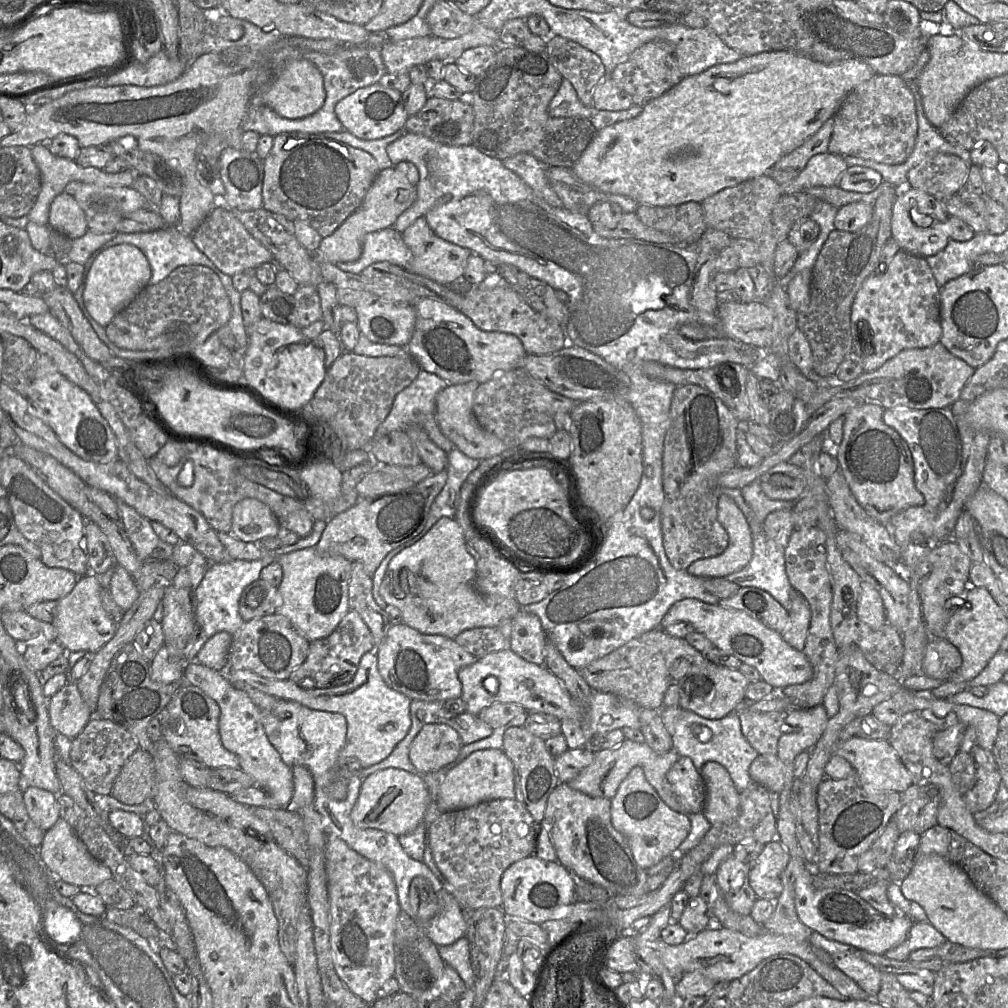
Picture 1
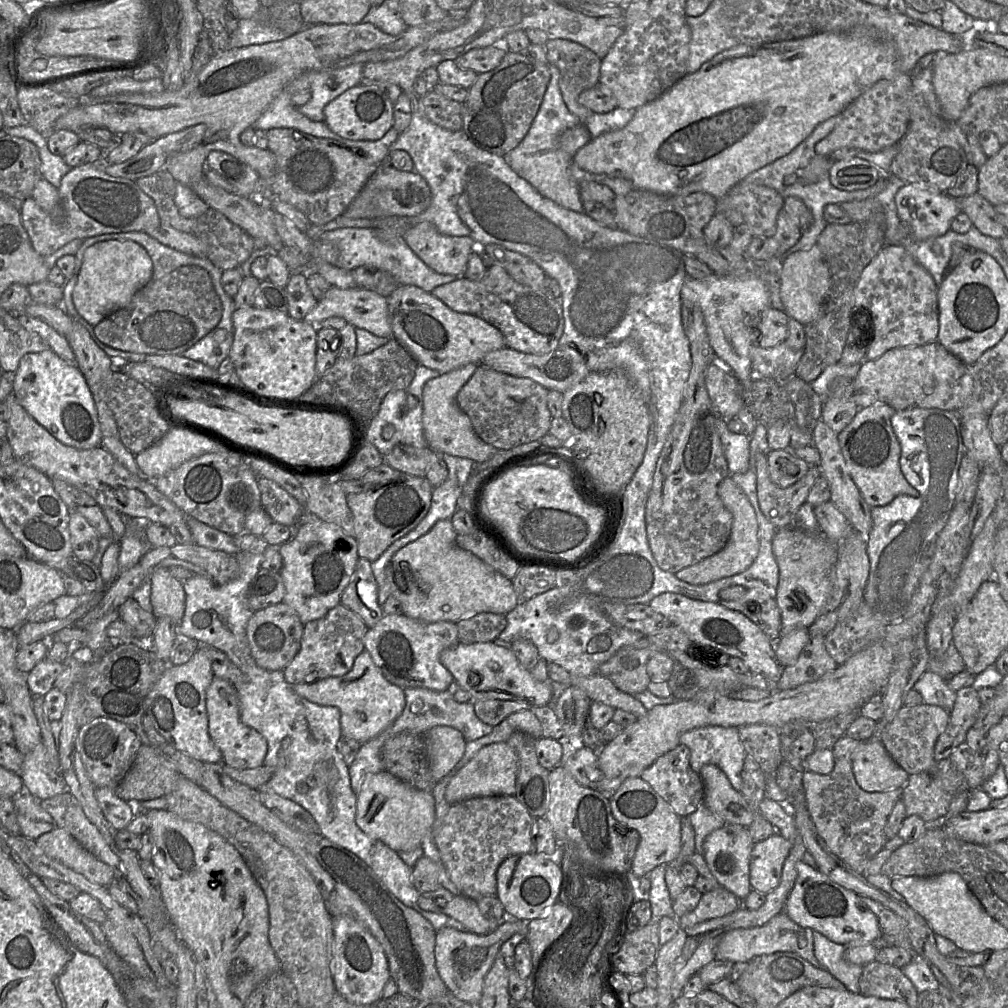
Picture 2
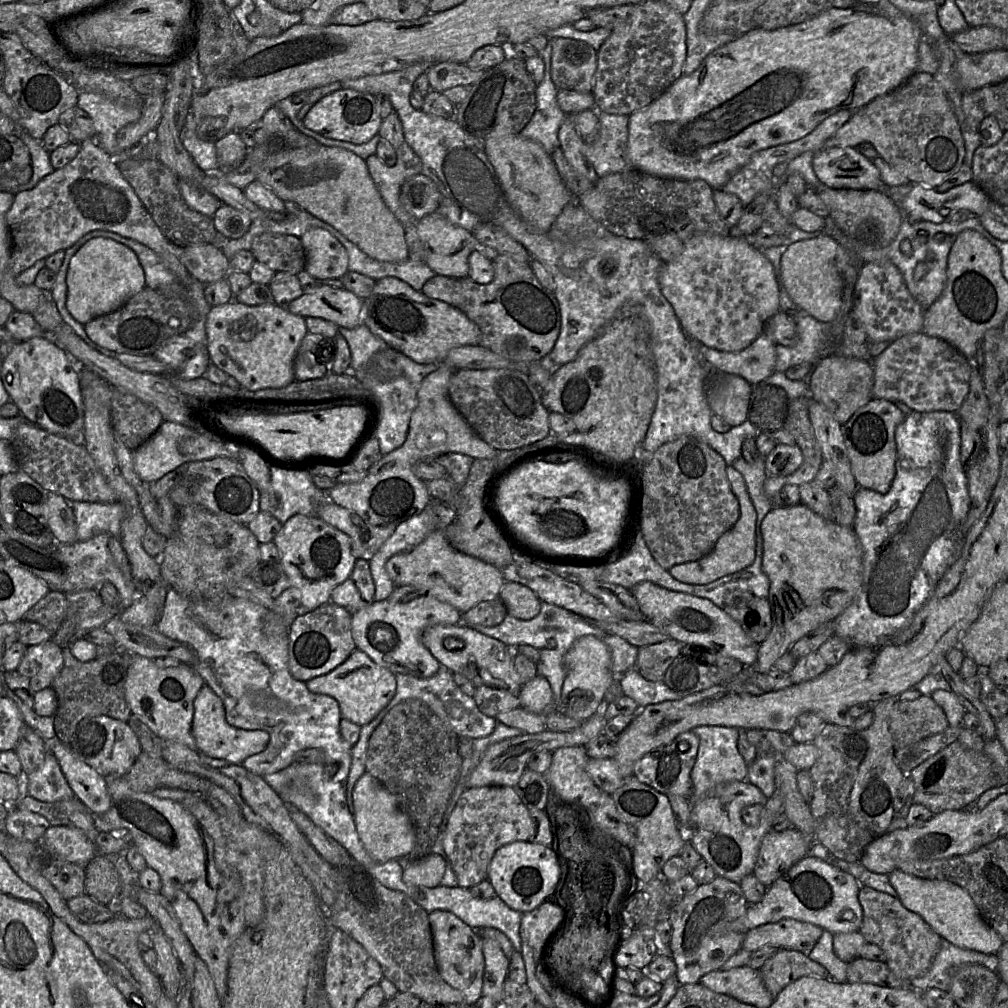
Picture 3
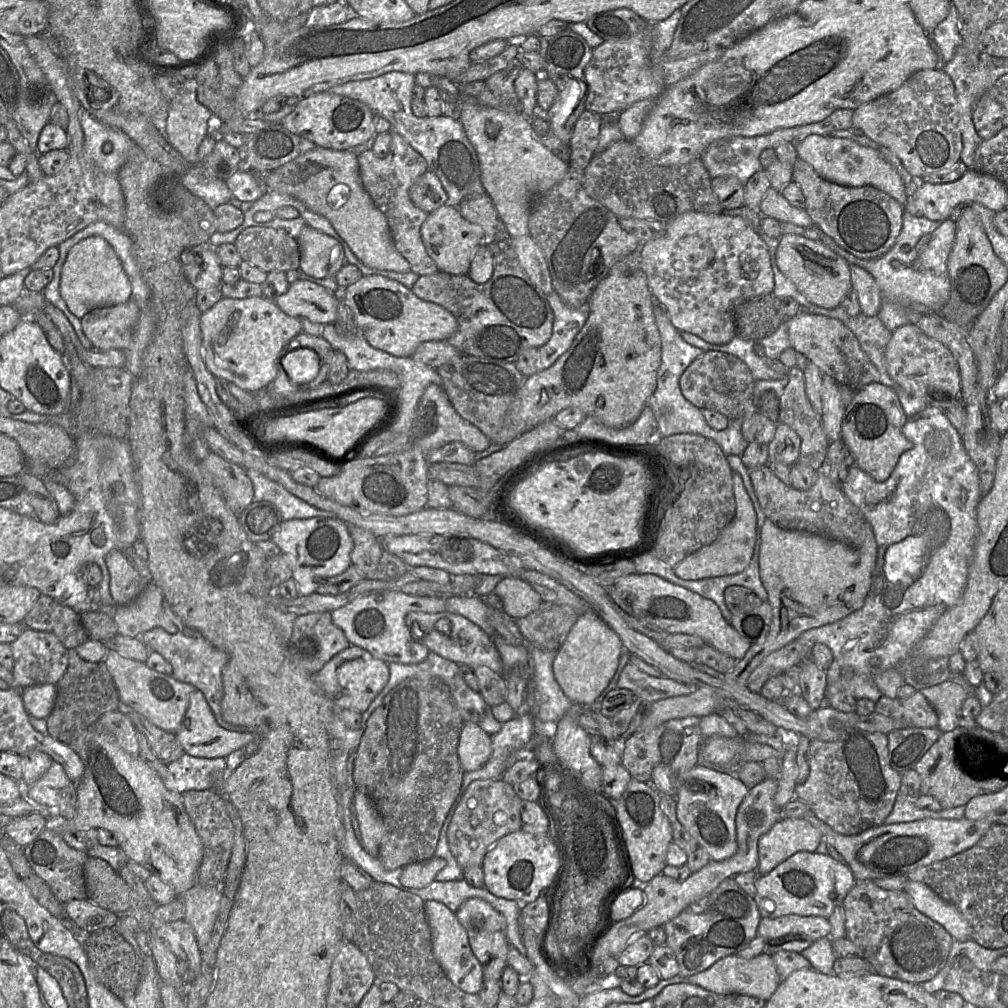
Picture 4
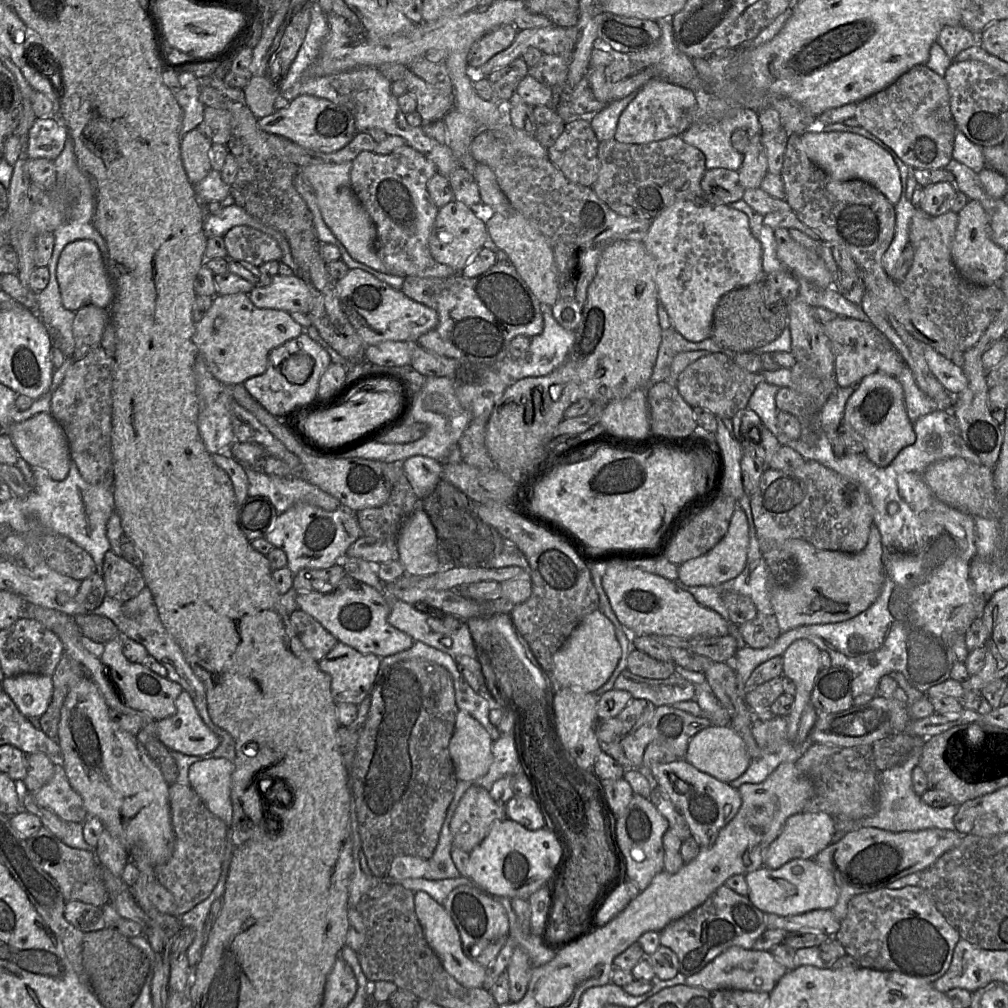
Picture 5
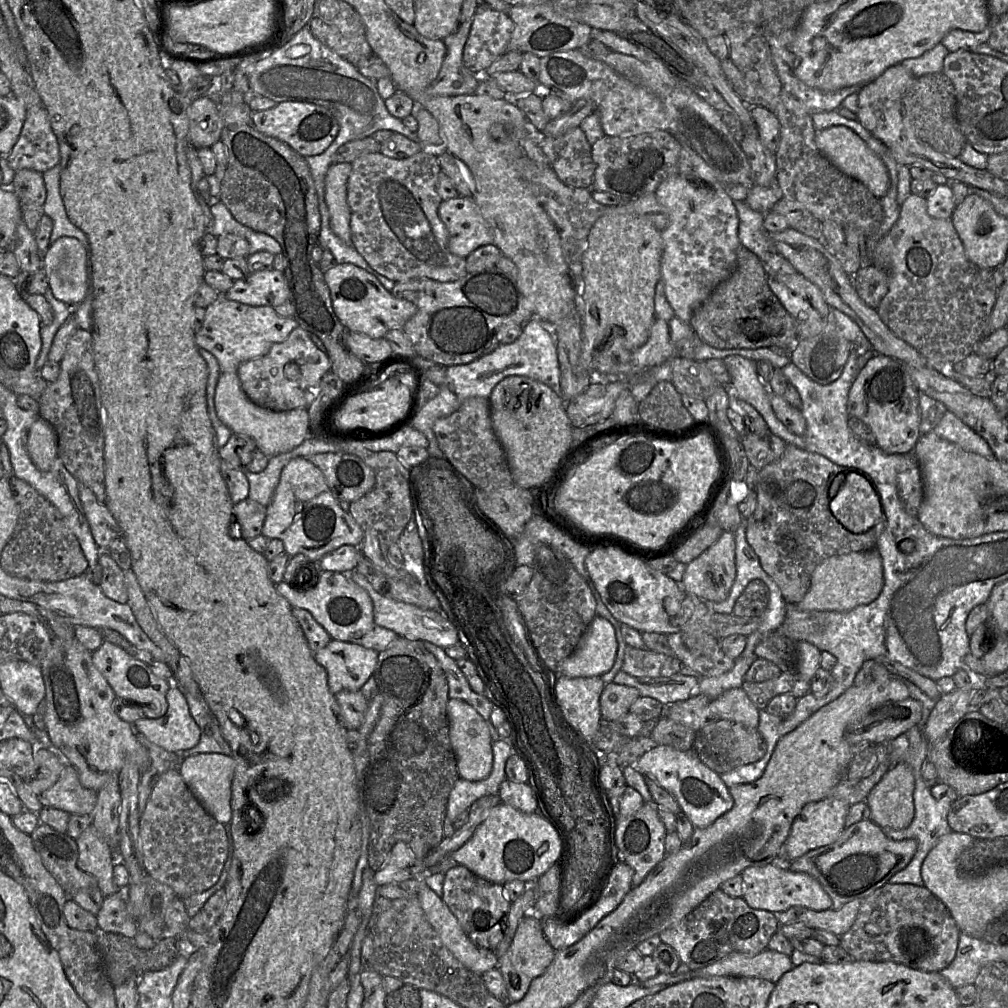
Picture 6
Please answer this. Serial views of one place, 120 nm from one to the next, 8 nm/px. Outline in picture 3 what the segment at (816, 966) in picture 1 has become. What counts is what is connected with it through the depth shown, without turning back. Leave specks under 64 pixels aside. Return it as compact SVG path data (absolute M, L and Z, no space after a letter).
M786 918L749 930L742 949L755 952L765 945L771 945L779 950L795 950L809 956L823 932L824 929L815 924Z

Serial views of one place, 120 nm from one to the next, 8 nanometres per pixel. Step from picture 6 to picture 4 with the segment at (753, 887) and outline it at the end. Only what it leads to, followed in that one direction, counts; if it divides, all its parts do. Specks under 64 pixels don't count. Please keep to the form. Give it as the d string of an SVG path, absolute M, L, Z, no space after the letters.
M800 851L775 867L770 873L759 876L754 901L762 918L778 918L788 914L822 916L829 918L844 899L856 879L846 863L828 854Z

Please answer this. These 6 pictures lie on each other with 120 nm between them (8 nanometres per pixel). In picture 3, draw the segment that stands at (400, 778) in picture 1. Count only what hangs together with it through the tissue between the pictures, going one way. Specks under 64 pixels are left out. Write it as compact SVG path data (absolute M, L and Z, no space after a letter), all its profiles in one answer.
M364 773L356 782L352 796L356 831L370 857L377 863L408 857L416 843L415 827L411 818L400 808L396 797L369 773Z

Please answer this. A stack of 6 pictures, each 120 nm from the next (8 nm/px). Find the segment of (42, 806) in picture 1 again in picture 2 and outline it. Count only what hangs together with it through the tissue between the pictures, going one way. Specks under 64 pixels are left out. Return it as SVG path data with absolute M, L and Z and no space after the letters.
M18 793L14 798L17 820L21 834L35 840L55 829L53 817L41 807L41 800L31 793Z

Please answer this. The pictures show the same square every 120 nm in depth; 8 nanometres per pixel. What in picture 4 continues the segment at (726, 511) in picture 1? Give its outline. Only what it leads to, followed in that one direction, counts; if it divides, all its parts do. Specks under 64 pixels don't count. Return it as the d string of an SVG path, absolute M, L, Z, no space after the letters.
M732 472L732 480L736 500L734 519L721 530L710 545L698 549L673 567L675 574L681 579L700 580L733 575L742 572L750 564L756 542L757 515L740 474Z

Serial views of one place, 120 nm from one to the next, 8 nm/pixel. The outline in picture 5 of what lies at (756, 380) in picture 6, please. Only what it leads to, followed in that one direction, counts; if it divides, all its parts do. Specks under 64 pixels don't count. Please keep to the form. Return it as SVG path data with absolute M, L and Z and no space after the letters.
M761 381L751 395L747 409L752 410L759 416L762 423L777 438L780 445L786 445L801 454L801 448L803 444L802 436L796 440L792 440L788 438L778 426L778 409L775 403L778 390L778 386L769 384L766 381Z

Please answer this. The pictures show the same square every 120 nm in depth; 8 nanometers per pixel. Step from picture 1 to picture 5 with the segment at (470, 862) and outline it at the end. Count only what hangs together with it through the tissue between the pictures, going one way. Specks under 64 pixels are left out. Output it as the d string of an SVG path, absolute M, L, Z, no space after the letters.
M470 786L450 822L452 845L470 853L484 840L495 822L507 817L505 803L496 802L484 787Z

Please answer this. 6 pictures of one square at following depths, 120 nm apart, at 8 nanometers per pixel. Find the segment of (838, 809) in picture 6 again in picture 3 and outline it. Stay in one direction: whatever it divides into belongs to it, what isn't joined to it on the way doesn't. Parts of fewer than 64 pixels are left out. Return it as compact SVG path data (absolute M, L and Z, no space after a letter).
M795 827L768 832L761 840L753 874L766 887L809 853L809 841Z

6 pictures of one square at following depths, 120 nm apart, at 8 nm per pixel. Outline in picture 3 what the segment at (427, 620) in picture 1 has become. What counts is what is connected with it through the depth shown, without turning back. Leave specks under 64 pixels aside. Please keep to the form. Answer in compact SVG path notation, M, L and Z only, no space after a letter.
M436 529L412 550L390 557L385 567L396 587L414 586L426 595L452 605L461 614L482 601L499 597L505 582L495 566L454 549L446 538L445 529Z

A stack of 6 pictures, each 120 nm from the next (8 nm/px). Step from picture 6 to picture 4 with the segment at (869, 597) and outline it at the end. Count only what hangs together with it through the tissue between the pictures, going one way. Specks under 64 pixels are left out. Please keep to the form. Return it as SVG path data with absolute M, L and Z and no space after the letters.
M766 518L761 529L759 572L772 608L771 628L763 641L752 644L732 670L724 674L723 680L733 686L747 687L750 674L771 653L794 641L807 630L836 622L860 609L870 590L877 552L876 539L869 523L864 524L864 539L860 547L852 548L840 541L820 535L783 529Z

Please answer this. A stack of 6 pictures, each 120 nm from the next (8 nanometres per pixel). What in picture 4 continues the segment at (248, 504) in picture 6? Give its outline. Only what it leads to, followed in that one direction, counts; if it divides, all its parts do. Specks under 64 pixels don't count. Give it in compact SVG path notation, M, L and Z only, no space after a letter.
M252 501L238 521L252 543L270 540L283 521L278 509L268 501Z

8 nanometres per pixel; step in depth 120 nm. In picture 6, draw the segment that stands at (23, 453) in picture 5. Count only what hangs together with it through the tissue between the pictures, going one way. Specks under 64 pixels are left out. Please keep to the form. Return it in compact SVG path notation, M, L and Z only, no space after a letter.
M41 416L28 430L26 449L34 465L42 471L49 471L58 456L57 433L53 426Z

